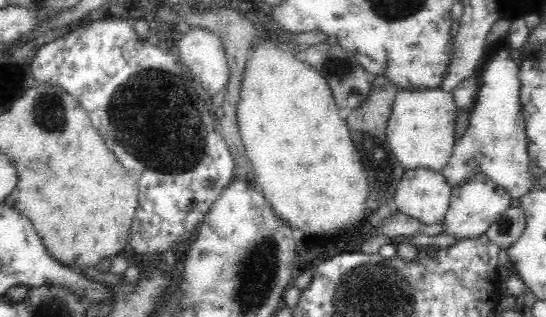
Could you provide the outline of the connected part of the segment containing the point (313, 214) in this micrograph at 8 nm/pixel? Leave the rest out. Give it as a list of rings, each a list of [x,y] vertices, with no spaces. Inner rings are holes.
[[[260,40],[252,47],[250,57],[240,87],[240,98],[237,104],[237,124],[240,136],[245,148],[245,153],[252,171],[256,177],[255,184],[264,193],[265,199],[273,208],[274,213],[283,217],[285,221],[293,225],[293,229],[299,227],[301,235],[319,235],[319,237],[343,237],[343,235],[333,235],[333,233],[353,233],[351,229],[357,225],[367,223],[367,217],[371,211],[365,209],[365,199],[368,198],[370,189],[368,186],[368,176],[364,172],[364,164],[361,163],[360,155],[354,146],[346,119],[339,117],[340,107],[336,104],[331,88],[327,80],[317,72],[313,66],[305,63],[303,59],[293,54],[293,50],[287,45],[277,45],[271,40]]]

